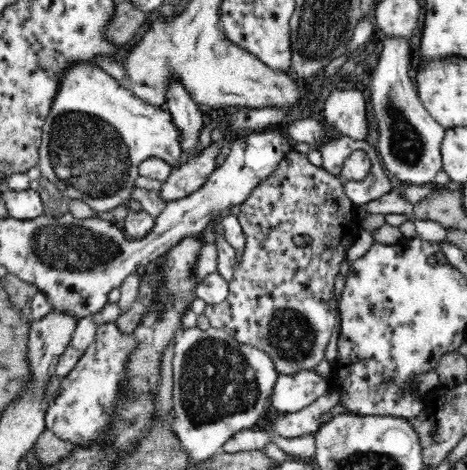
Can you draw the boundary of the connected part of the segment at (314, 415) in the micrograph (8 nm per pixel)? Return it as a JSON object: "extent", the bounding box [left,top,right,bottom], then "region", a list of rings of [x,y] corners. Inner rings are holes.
{"extent":[275,385,343,438],"region":[[[337,385],[337,388],[338,392],[328,392],[317,398],[310,406],[280,418],[275,425],[277,435],[284,438],[296,438],[296,436],[304,436],[304,434],[316,434],[324,424],[321,418],[326,416],[326,412],[334,408],[342,398],[343,387]]]}

